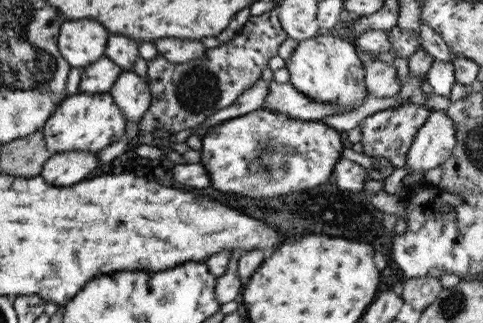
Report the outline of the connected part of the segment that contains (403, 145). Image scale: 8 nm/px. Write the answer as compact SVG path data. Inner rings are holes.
M405 103L369 115L359 123L363 135L360 142L363 145L363 153L369 157L386 157L396 168L405 166L413 139L426 123L426 117L430 113L431 109L427 106Z

